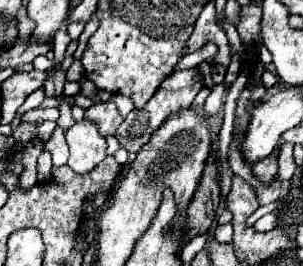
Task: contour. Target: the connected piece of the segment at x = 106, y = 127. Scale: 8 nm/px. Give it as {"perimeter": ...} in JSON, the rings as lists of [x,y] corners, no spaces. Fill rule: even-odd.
{"perimeter":[[[106,101],[106,103],[92,105],[90,109],[86,109],[84,119],[94,121],[94,125],[96,125],[96,127],[98,127],[98,131],[102,133],[102,137],[114,135],[114,133],[116,133],[116,129],[120,127],[120,123],[124,121],[124,119],[122,119],[122,115],[118,113],[118,109],[116,109],[116,103],[114,103],[114,101]]]}

